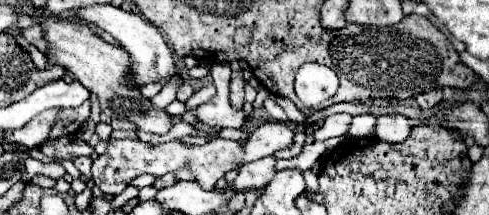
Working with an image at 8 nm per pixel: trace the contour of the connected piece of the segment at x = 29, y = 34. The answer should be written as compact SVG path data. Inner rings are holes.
M37 24L27 26L27 28L21 28L21 36L23 36L29 44L33 44L33 46L37 46L41 52L45 52L45 38L43 38L41 28L39 28Z

